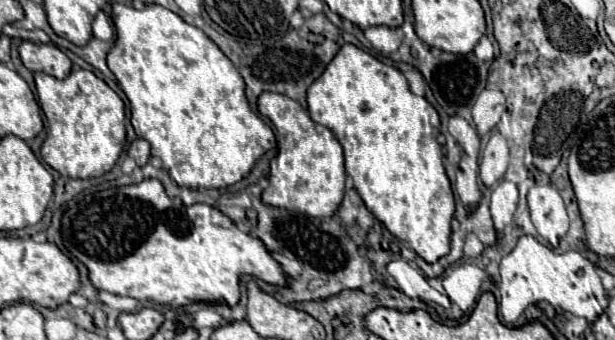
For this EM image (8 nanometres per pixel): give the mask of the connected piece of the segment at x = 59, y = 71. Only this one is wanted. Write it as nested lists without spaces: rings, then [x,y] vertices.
[[[22,40],[18,46],[22,64],[30,72],[44,72],[54,78],[64,78],[68,76],[72,62],[70,58],[58,50],[52,42],[32,42],[32,40]]]

